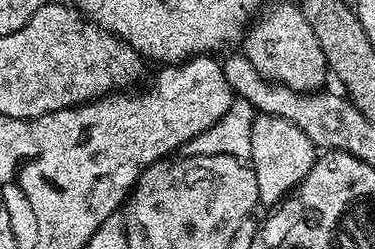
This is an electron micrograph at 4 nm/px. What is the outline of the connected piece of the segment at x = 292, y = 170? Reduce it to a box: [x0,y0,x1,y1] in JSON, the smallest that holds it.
[251,114,319,207]

